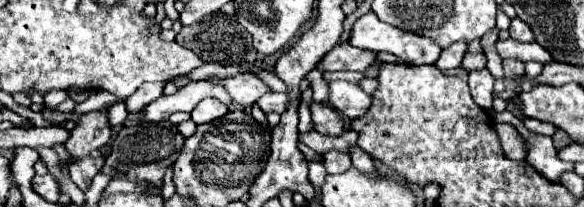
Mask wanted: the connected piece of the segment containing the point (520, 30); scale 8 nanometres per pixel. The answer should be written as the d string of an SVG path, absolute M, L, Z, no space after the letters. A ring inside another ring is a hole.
M518 17L512 19L512 23L510 23L510 37L516 39L516 41L522 41L522 43L532 43L534 41L532 29Z

